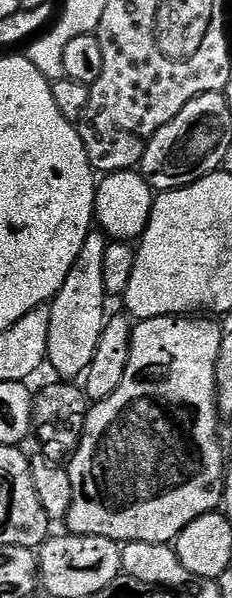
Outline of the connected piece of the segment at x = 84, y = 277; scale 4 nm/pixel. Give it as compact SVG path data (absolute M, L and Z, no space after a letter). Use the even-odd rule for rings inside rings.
M91 232L87 240L83 240L79 260L71 264L71 272L67 272L63 288L59 288L49 306L51 332L47 332L47 362L50 367L53 365L58 379L80 379L88 371L95 356L95 348L99 348L99 340L103 336L103 328L107 321L107 295L103 288L103 252L106 245L106 235L101 232Z

